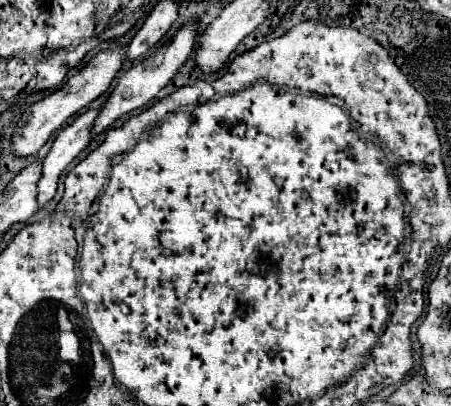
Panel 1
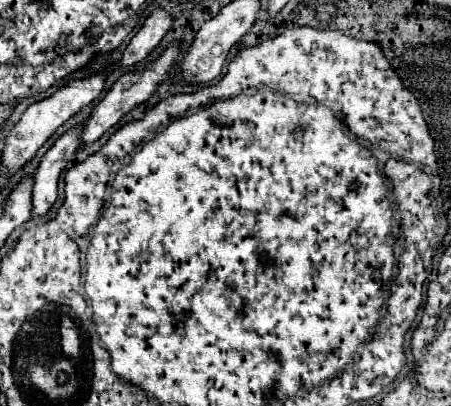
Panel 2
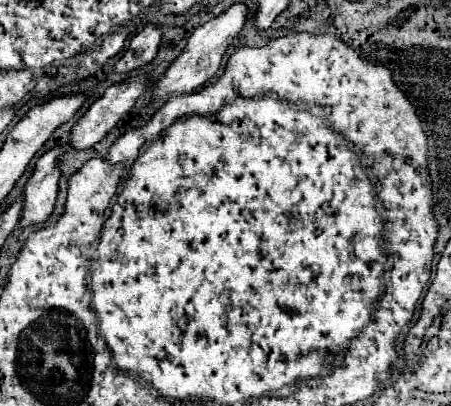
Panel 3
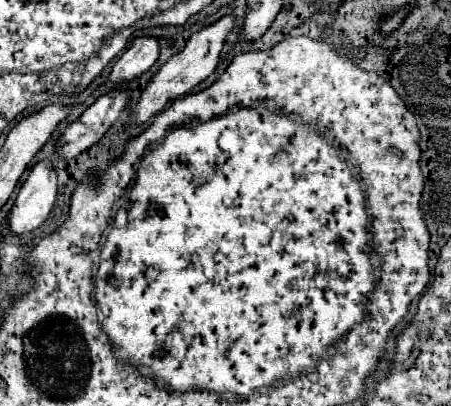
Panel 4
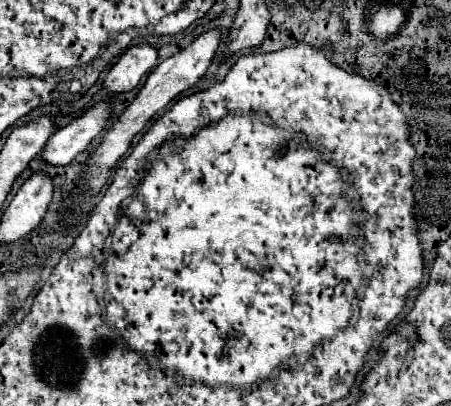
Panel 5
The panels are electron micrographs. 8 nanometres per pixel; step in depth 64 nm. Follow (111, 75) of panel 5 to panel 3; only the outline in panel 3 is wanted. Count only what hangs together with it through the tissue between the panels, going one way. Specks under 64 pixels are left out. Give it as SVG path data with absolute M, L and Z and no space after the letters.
M156 24L144 26L144 30L138 32L130 40L130 46L126 48L124 56L116 62L114 70L118 74L126 74L126 72L130 72L134 68L140 68L140 66L148 64L158 52L160 38L162 38L162 28L160 26L156 26Z

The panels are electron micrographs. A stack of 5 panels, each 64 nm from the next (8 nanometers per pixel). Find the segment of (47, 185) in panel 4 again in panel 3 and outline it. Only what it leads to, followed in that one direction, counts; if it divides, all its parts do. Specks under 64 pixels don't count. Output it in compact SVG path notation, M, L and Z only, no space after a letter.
M66 144L54 146L48 152L44 152L36 162L34 174L30 176L24 188L24 212L20 226L40 224L52 214L60 180L58 156L64 154L66 148L68 148Z

